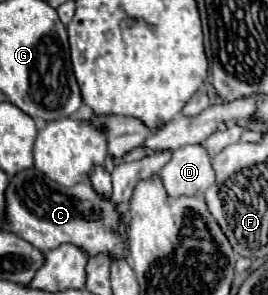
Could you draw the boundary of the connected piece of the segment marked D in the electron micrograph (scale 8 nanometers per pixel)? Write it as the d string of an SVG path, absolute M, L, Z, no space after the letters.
M183 145L171 153L171 161L161 169L161 179L171 197L197 195L215 181L211 159L203 145Z

